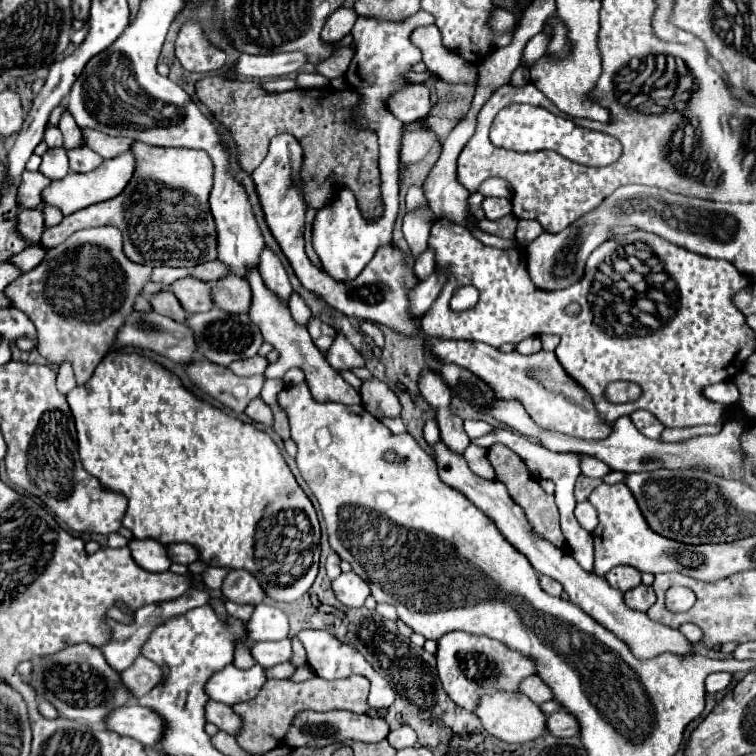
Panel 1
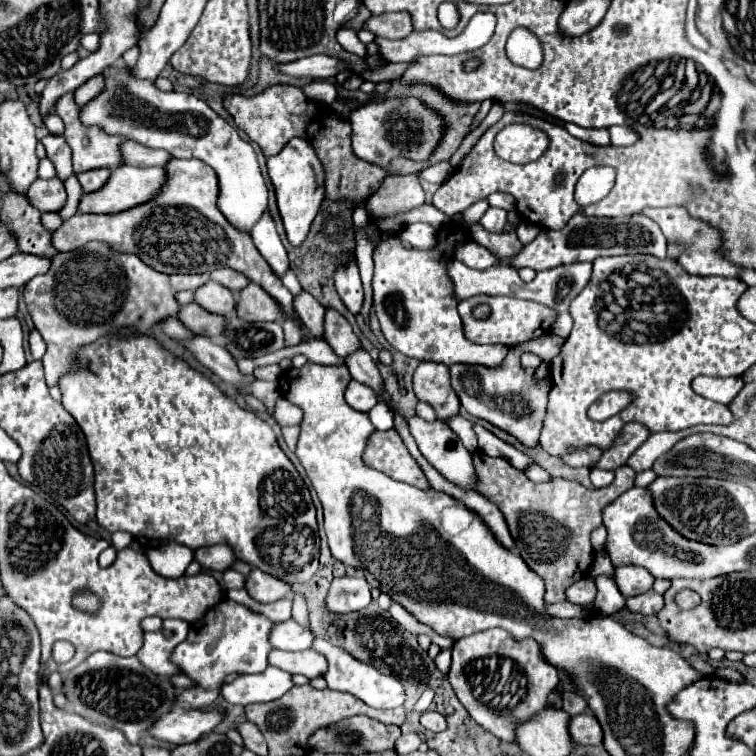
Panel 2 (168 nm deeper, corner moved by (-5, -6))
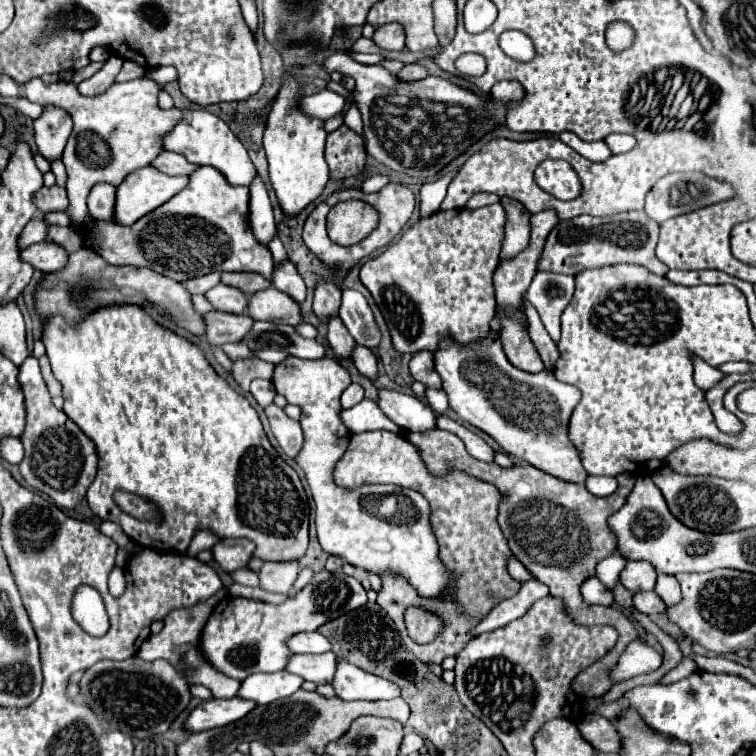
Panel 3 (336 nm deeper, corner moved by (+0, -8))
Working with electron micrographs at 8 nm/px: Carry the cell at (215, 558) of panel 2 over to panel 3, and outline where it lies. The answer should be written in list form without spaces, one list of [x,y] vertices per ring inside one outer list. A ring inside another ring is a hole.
[[[223,539],[215,543],[211,553],[213,553],[213,559],[219,563],[219,567],[231,573],[249,563],[249,559],[253,557],[253,549],[255,549],[255,543],[249,539]]]

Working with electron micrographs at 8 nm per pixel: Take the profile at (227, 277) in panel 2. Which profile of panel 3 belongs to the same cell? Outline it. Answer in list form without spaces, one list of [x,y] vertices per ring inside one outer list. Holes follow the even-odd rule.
[[[221,273],[221,283],[229,287],[237,287],[245,295],[253,295],[261,289],[271,287],[271,283],[257,273]]]

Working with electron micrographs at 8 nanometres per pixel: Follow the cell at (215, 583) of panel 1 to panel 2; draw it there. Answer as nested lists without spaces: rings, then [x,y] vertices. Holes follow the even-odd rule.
[[[228,569],[224,573],[224,587],[226,589],[242,589],[244,583],[246,583],[246,577],[242,573],[238,573],[234,569]]]

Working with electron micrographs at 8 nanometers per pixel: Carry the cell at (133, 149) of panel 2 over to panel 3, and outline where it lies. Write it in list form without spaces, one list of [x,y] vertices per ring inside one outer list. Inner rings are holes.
[[[161,151],[155,161],[151,163],[151,167],[167,173],[167,175],[189,175],[191,171],[197,169],[197,165],[189,163],[187,159],[183,159],[183,155],[175,155],[171,151]]]

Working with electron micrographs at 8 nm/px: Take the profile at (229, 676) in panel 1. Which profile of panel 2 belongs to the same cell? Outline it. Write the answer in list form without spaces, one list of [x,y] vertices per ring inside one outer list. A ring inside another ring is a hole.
[[[268,667],[256,675],[240,675],[232,683],[222,687],[222,697],[232,705],[264,703],[282,697],[294,687],[292,675],[278,667]]]

